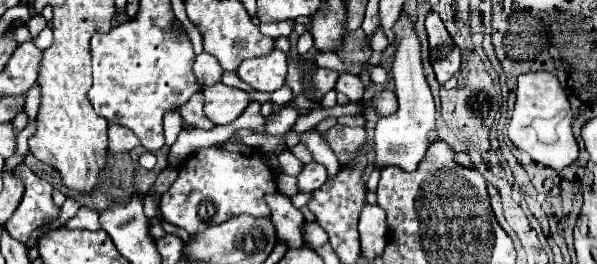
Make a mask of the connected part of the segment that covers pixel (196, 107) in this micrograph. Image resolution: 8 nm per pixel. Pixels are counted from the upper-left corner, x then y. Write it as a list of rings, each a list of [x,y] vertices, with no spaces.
[[[197,93],[193,95],[187,105],[181,107],[179,111],[183,115],[183,121],[193,125],[193,127],[199,127],[199,129],[213,129],[215,125],[203,115],[203,93]]]

